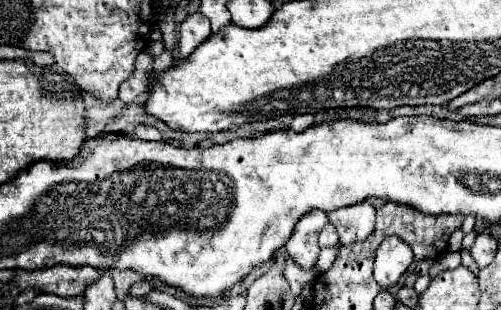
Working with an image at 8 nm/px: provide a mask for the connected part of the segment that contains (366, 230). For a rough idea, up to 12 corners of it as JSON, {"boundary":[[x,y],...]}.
{"boundary":[[367,201],[331,211],[341,245],[363,241],[375,229]]}

